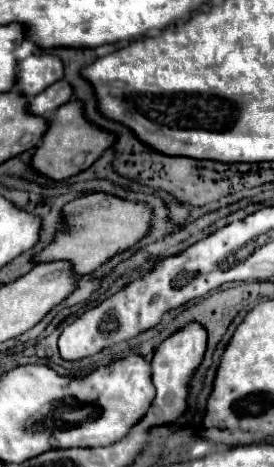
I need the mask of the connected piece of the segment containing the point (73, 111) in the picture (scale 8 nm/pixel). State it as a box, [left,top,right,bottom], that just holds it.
[31,101,115,181]

